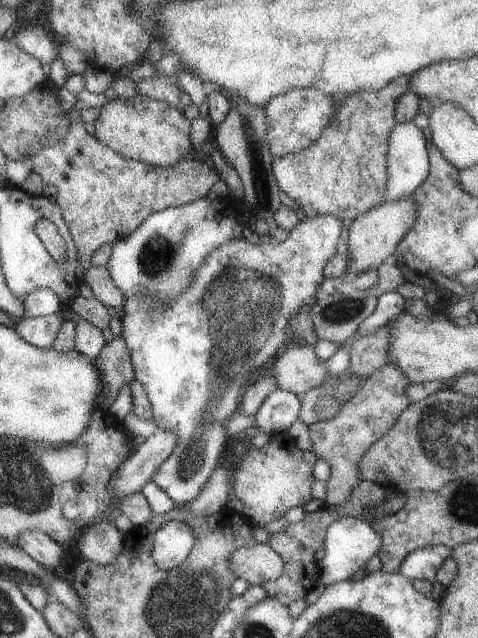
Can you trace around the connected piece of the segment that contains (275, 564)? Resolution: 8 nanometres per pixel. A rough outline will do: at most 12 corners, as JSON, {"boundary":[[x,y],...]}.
{"boundary":[[266,543],[232,551],[234,578],[260,586],[282,574]]}

